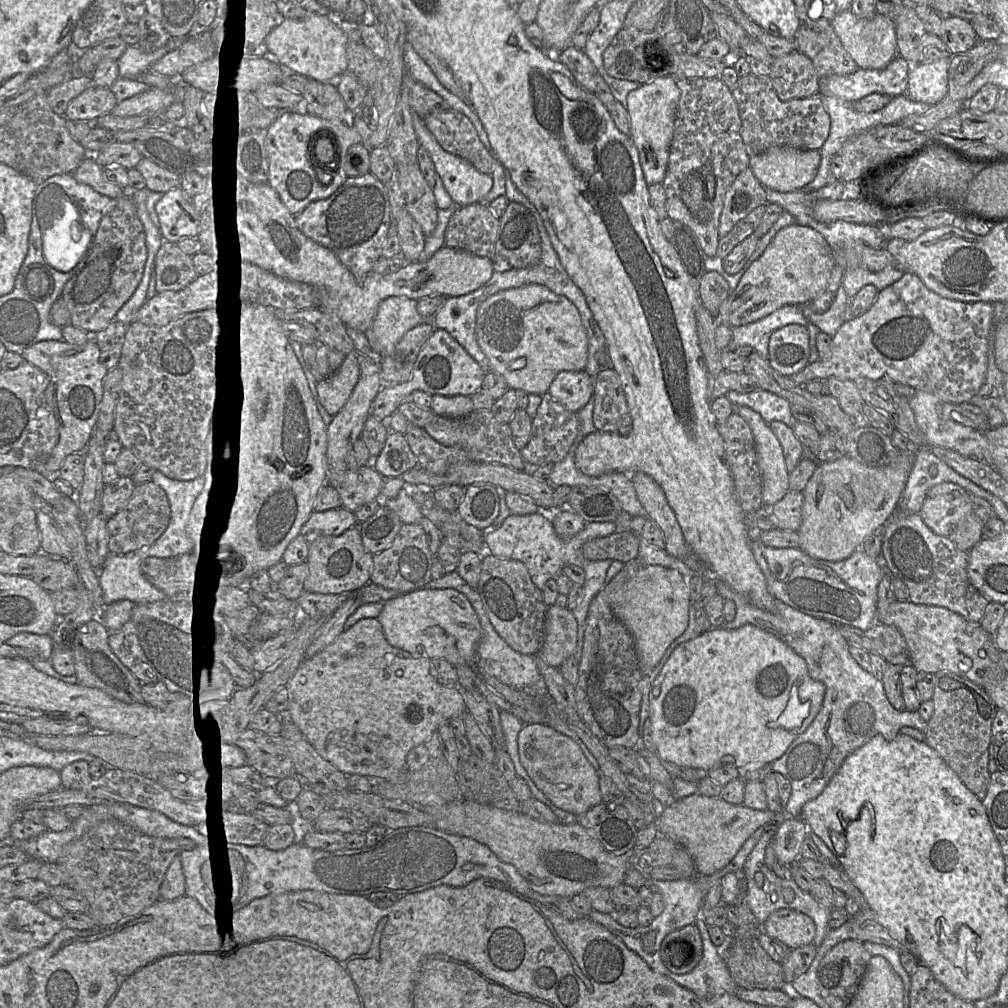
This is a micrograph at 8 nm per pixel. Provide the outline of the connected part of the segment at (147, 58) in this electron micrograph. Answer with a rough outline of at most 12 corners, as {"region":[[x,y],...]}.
{"region":[[128,45],[117,59],[119,77],[137,79],[168,52]]}

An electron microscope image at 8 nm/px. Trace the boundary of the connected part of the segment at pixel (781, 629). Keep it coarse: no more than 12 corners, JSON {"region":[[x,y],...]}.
{"region":[[717,579],[735,618],[776,636],[825,685],[812,723],[771,764],[800,818],[847,756],[904,726],[836,624],[776,599],[758,608]]}

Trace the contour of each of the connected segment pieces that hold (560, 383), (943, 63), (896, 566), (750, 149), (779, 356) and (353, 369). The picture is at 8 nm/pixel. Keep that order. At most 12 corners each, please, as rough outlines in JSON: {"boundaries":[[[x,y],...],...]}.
{"boundaries":[[[561,371],[548,393],[577,413],[594,392],[594,378]],[[949,58],[909,64],[906,95],[936,105],[948,91]],[[897,509],[884,526],[887,573],[910,602],[971,622],[989,600],[968,552]],[[768,76],[732,95],[749,158],[775,146],[819,150],[821,95],[782,101]],[[791,324],[774,331],[768,362],[790,377],[809,364],[809,334]],[[358,355],[317,382],[318,399],[335,416],[360,378]]]}

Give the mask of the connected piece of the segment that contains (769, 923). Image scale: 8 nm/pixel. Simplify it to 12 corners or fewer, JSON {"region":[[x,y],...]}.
{"region":[[779,909],[762,931],[795,949],[813,943],[814,921]]}

